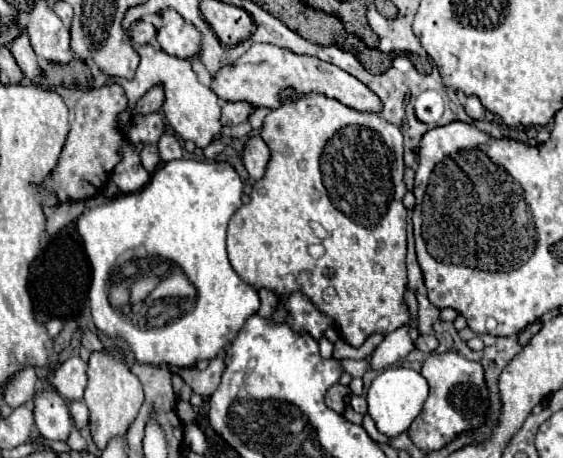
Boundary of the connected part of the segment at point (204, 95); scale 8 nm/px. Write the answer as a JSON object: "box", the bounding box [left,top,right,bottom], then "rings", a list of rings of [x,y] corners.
{"box":[111,43,221,147],"rings":[[[145,43],[145,45],[135,45],[135,51],[141,57],[141,65],[137,67],[137,73],[133,79],[123,79],[123,77],[111,77],[113,83],[119,83],[125,93],[127,93],[128,107],[119,114],[117,121],[119,127],[123,131],[128,130],[131,125],[133,105],[135,101],[139,101],[151,87],[161,85],[163,93],[165,93],[165,101],[163,101],[163,113],[167,123],[171,125],[171,129],[183,139],[183,141],[193,141],[197,147],[207,147],[219,133],[221,133],[221,107],[217,103],[217,95],[211,91],[211,87],[205,87],[197,73],[191,67],[189,59],[179,59],[173,57],[165,51],[157,51],[153,45]]]}

